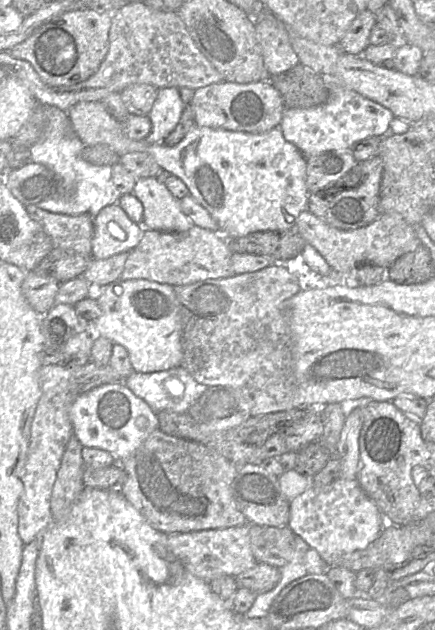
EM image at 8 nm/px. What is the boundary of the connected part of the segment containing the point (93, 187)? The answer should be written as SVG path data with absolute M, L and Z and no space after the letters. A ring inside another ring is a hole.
M46 106L46 110L47 125L40 139L30 147L31 160L46 166L61 178L65 196L36 205L52 213L71 216L87 213L94 218L104 207L117 204L122 196L112 181L112 166L87 162L82 156L86 145L75 133L67 111L56 106Z

